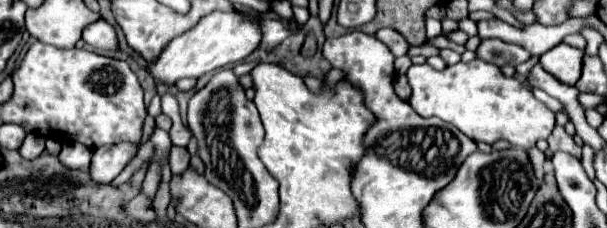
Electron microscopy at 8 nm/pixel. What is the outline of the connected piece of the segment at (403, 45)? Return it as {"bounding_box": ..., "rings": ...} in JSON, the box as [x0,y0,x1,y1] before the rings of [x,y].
{"bounding_box":[375,28,409,57],"rings":[[[382,28],[375,34],[384,42],[395,57],[406,55],[409,44],[404,37],[392,28]]]}

